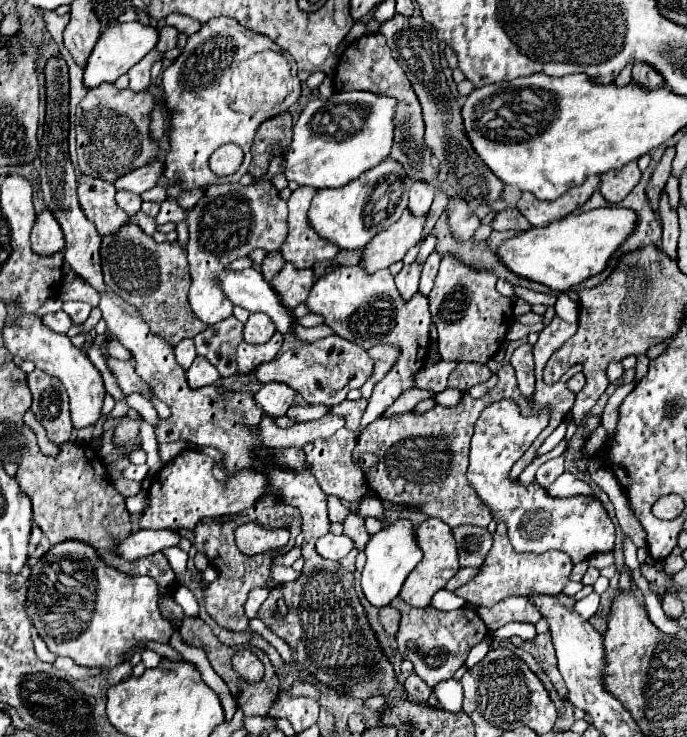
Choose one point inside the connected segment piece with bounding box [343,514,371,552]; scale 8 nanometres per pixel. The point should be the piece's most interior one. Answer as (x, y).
(354, 528)

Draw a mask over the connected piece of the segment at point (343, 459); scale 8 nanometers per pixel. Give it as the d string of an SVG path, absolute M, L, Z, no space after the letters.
M341 428L331 438L315 440L313 442L313 450L305 456L305 462L311 468L311 474L319 482L321 490L325 494L335 494L335 496L339 496L339 498L343 498L347 502L353 502L355 498L365 494L363 472L353 462L353 448L355 448L355 444L357 444L357 432Z

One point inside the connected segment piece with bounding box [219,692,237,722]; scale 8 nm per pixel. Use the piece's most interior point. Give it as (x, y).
(227, 700)

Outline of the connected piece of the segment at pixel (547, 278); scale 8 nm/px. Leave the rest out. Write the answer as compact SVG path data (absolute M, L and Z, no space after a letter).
M599 208L583 214L569 214L553 220L549 226L531 228L505 240L497 248L497 256L515 276L565 292L605 268L611 254L633 232L635 220L635 214L623 208Z

